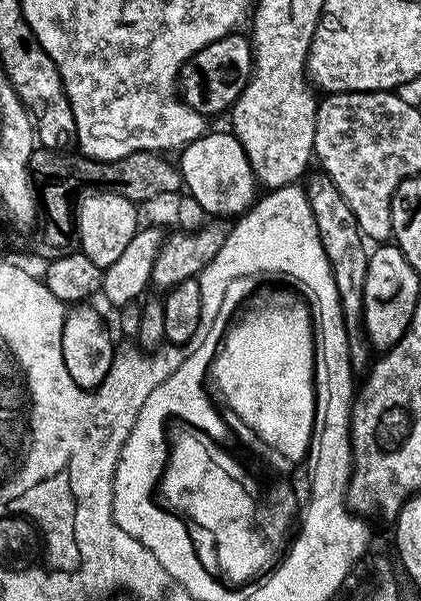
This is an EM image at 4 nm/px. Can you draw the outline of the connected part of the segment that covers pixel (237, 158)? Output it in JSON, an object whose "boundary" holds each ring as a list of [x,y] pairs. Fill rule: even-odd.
{"boundary":[[[228,130],[213,131],[201,135],[185,147],[180,148],[181,181],[187,195],[205,210],[206,216],[240,217],[253,206],[259,195],[259,184],[251,161],[247,161],[247,153],[243,145]]]}

